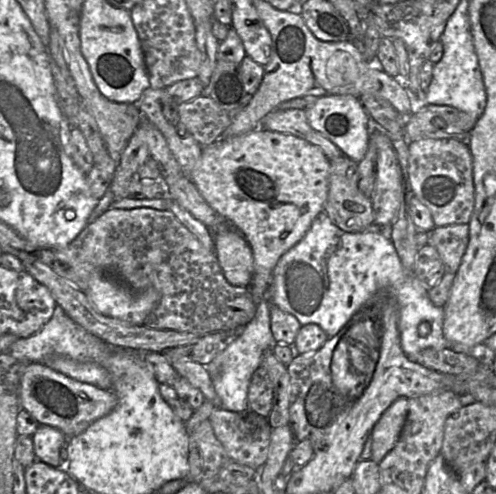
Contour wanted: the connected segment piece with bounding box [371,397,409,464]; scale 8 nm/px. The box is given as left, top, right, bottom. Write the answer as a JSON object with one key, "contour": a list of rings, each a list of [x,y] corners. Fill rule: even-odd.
{"contour":[[[400,397],[395,400],[381,415],[374,425],[371,438],[371,459],[376,463],[390,452],[395,446],[409,410],[409,399]]]}

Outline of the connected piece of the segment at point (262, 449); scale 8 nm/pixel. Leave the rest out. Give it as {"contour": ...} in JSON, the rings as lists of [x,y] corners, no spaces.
{"contour":[[[216,406],[209,420],[216,438],[223,445],[230,460],[256,470],[263,467],[268,458],[272,431],[268,417],[263,417],[252,410],[232,412]]]}

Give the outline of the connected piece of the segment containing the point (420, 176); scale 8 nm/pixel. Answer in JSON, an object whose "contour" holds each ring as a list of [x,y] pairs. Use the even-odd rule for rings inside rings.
{"contour":[[[421,139],[409,142],[411,192],[432,214],[435,227],[469,224],[475,204],[473,161],[463,139]]]}

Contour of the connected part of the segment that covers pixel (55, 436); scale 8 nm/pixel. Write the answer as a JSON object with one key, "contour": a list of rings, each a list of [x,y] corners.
{"contour":[[[41,424],[32,439],[36,459],[58,468],[61,464],[60,449],[68,436],[55,427]]]}

